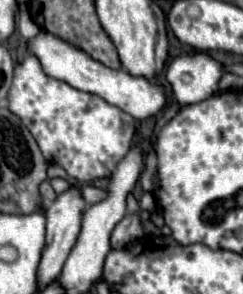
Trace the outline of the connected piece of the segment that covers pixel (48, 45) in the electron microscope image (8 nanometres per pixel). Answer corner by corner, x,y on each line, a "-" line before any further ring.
38,32
34,38
28,40
28,54
34,54
42,68
44,74
62,80
66,84
70,84
76,90
88,92
88,94
96,94
102,100
106,100
108,104
124,110
126,114
130,114
136,120
144,120
148,116
158,114
164,104
166,104
166,94
160,86
154,86
150,80
146,78
136,78
130,76
126,70
112,70
108,66
104,66
102,62
96,62
92,56
84,54
84,50
72,46
70,42
66,42
64,38
56,36
56,34
48,34
48,32

